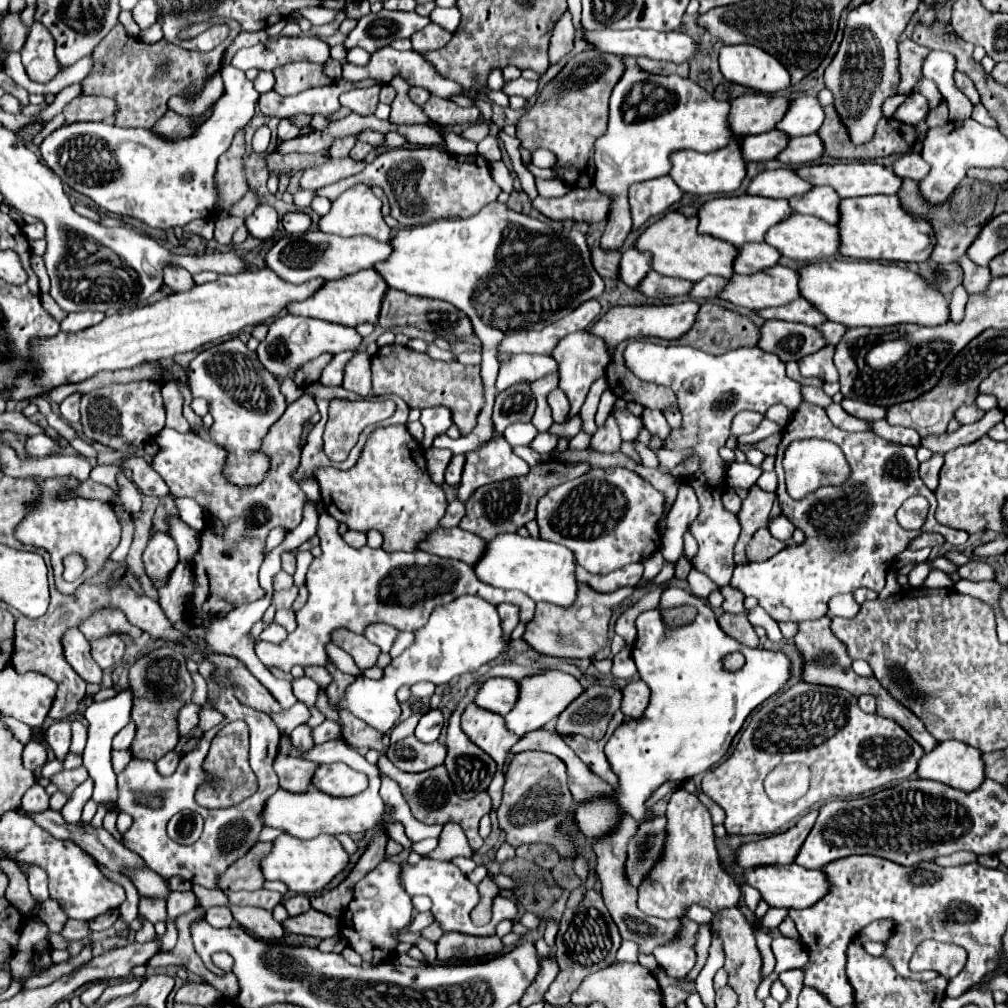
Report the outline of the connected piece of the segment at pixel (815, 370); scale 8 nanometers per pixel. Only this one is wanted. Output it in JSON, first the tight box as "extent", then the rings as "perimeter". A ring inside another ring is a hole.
{"extent":[799,344,839,382],"perimeter":[[[827,344],[825,348],[817,350],[815,354],[801,358],[799,360],[801,374],[803,376],[817,376],[825,382],[837,382],[839,374],[837,374],[837,368],[833,364],[833,354],[835,354],[835,346]]]}

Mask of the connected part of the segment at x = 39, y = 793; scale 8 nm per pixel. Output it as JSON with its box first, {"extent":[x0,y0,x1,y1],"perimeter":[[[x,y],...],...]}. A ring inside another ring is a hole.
{"extent":[21,784,49,812],"perimeter":[[[39,784],[31,786],[21,798],[21,808],[25,812],[43,812],[45,808],[49,808],[49,796],[45,794],[45,788]]]}

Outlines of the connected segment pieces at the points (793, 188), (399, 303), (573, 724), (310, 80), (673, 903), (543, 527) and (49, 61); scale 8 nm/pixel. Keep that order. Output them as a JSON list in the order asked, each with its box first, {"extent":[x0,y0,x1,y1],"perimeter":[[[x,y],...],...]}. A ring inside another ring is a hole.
[{"extent":[749,168,813,198],"perimeter":[[[791,168],[779,170],[765,170],[753,178],[749,186],[749,194],[767,196],[767,198],[793,198],[809,192],[813,186],[797,176]]]},{"extent":[379,288,473,340],"perimeter":[[[393,288],[387,290],[383,308],[381,308],[381,316],[379,316],[379,326],[383,326],[385,330],[393,330],[393,328],[403,328],[403,326],[421,326],[425,322],[427,322],[427,332],[433,332],[447,340],[473,334],[473,326],[471,326],[469,318],[453,304],[443,302],[443,300],[423,298],[423,296],[411,296],[401,290],[393,290]]]},{"extent":[555,684,621,740],"perimeter":[[[591,684],[565,712],[559,714],[555,730],[561,734],[581,734],[591,740],[605,736],[607,724],[621,708],[621,692],[613,686]]]},{"extent":[273,62,333,96],"perimeter":[[[291,62],[291,64],[283,64],[279,68],[273,70],[275,74],[275,92],[279,96],[293,96],[299,94],[307,88],[315,88],[315,86],[327,86],[333,80],[329,76],[323,74],[323,66],[321,64],[313,64],[313,62]]]},{"extent":[639,788,741,920],"perimeter":[[[677,788],[667,806],[667,844],[663,858],[657,862],[649,880],[639,888],[639,910],[647,916],[673,920],[683,916],[683,908],[699,904],[717,914],[723,908],[737,906],[741,898],[739,886],[721,868],[719,854],[715,848],[713,824],[707,808],[699,798],[685,788]]]},{"extent":[537,468,665,574],"perimeter":[[[597,468],[585,476],[563,482],[549,490],[537,506],[539,536],[567,546],[575,552],[577,564],[593,574],[609,574],[633,562],[643,562],[661,548],[661,532],[657,528],[665,512],[665,496],[655,490],[647,480],[627,468]]]},{"extent":[21,22,59,84],"perimeter":[[[33,22],[29,38],[21,52],[23,66],[31,80],[45,84],[51,78],[55,78],[55,74],[59,72],[59,64],[55,62],[57,58],[53,50],[55,50],[55,40],[51,32],[41,22]]]}]

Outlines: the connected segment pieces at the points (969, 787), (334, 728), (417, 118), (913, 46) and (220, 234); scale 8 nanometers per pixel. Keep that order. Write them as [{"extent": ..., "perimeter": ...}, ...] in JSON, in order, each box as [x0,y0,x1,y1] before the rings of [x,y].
[{"extent":[919,740,985,792],"perimeter":[[[959,740],[939,742],[933,752],[921,758],[919,778],[943,782],[963,792],[977,790],[985,780],[983,752]]]},{"extent":[311,720,341,744],"perimeter":[[[325,720],[317,728],[313,728],[313,732],[311,732],[315,744],[323,744],[323,742],[335,740],[339,734],[341,734],[341,726],[335,724],[335,722],[331,722],[331,720]]]},{"extent":[389,76,441,126],"perimeter":[[[397,76],[393,78],[390,85],[397,92],[393,104],[391,104],[391,116],[389,116],[391,124],[397,124],[397,126],[401,126],[401,124],[435,124],[435,126],[441,126],[441,124],[429,120],[427,114],[417,104],[413,104],[409,100],[408,91],[410,86],[406,80]]]},{"extent":[897,40,931,94],"perimeter":[[[912,40],[899,42],[899,74],[901,82],[897,86],[897,94],[911,94],[915,84],[923,78],[923,61],[931,50],[920,46]]]},{"extent":[214,216,244,245],"perimeter":[[[229,216],[215,221],[214,239],[220,245],[229,245],[232,242],[234,232],[244,225],[244,219]]]}]

